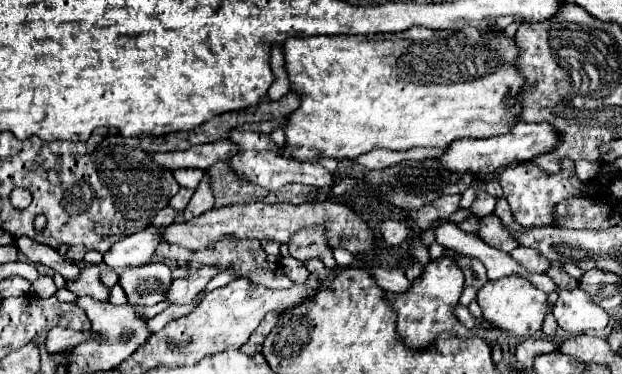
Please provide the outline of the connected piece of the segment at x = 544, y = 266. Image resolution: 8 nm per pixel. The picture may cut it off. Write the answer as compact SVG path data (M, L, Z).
M519 246L511 252L511 256L521 264L525 266L529 272L547 272L551 262L547 258L541 258L541 254L537 254L537 250L529 250L525 246Z

